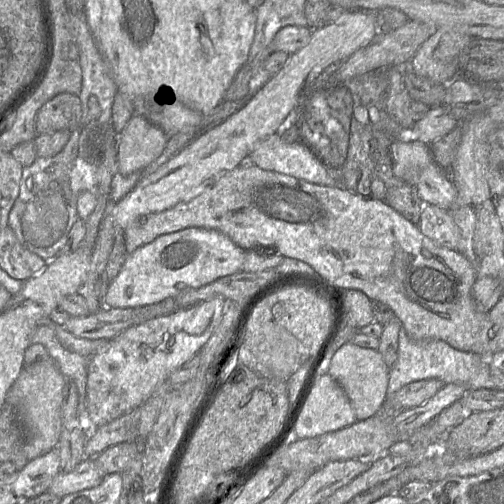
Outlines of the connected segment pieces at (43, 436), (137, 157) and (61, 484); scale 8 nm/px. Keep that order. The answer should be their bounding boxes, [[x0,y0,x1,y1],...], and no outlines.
[[7,358,66,461],[117,115,168,175],[46,458,104,499]]

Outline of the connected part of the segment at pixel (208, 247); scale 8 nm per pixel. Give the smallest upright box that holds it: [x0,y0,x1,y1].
[103,227,245,308]

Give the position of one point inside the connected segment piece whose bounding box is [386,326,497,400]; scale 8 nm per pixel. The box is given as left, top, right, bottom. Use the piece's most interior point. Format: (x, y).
(435, 359)

